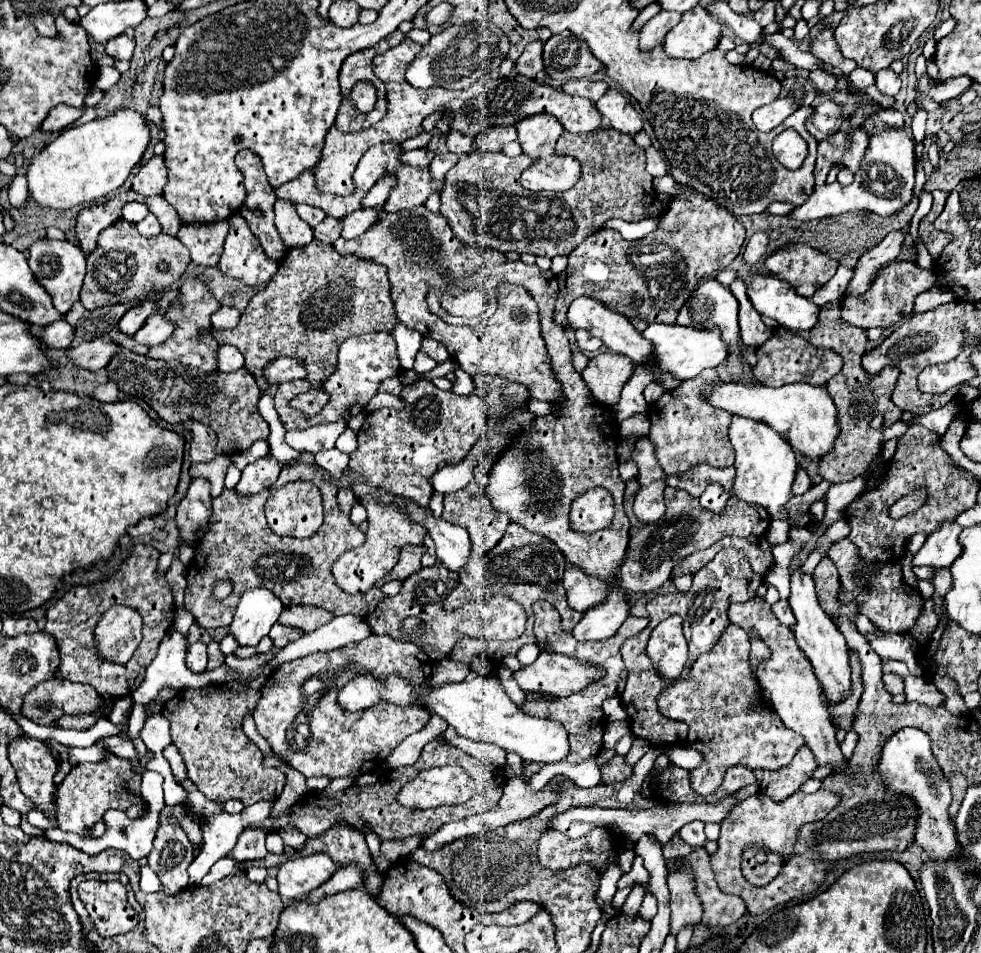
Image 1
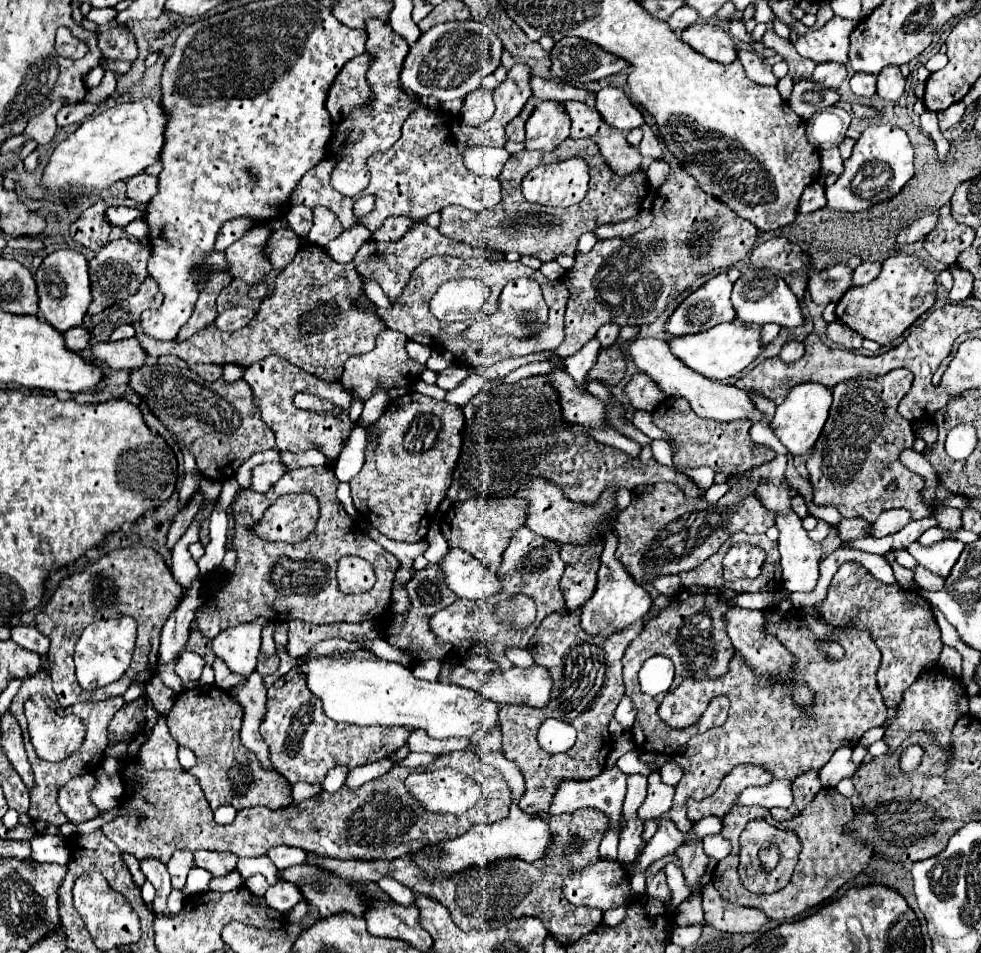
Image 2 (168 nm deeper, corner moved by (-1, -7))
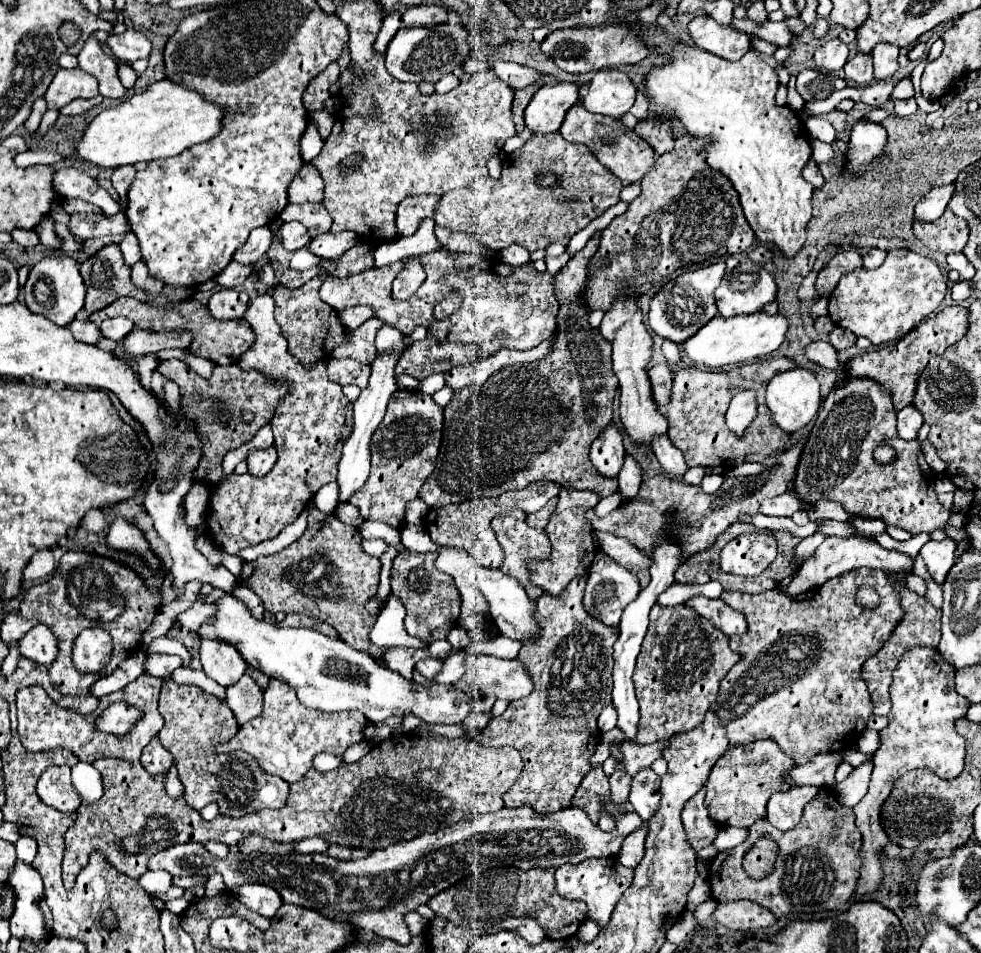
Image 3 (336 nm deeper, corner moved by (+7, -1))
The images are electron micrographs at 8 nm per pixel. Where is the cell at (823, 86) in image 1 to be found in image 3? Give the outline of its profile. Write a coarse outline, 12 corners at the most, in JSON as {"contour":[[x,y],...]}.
{"contour":[[839,38],[815,50],[815,66],[837,72],[845,66],[849,46]]}

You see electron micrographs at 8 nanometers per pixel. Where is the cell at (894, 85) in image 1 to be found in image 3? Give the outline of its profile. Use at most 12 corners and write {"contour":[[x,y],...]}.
{"contour":[[897,46],[873,48],[875,82],[899,70]]}

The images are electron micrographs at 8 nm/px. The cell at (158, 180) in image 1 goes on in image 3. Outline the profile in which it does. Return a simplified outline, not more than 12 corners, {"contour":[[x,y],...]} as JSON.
{"contour":[[121,166],[111,182],[119,196],[127,196],[133,184],[135,166]]}

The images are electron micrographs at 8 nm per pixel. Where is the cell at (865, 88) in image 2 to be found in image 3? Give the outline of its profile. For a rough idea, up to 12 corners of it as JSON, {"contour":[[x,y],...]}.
{"contour":[[855,54],[843,66],[853,86],[873,82],[873,60],[869,54]]}

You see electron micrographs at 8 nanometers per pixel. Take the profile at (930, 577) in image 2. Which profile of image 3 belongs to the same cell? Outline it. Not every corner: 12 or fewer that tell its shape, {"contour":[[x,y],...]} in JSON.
{"contour":[[827,536],[785,594],[855,568],[911,572],[913,558],[873,538]]}

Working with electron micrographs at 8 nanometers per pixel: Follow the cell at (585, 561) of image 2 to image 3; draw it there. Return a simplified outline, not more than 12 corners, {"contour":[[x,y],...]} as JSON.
{"contour":[[561,490],[545,528],[553,552],[533,582],[557,596],[589,574],[597,548],[589,490]]}

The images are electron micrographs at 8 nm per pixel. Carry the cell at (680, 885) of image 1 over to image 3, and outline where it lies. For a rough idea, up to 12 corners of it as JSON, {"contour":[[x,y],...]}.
{"contour":[[705,788],[683,808],[687,842],[697,852],[709,846],[719,824],[703,806]]}

